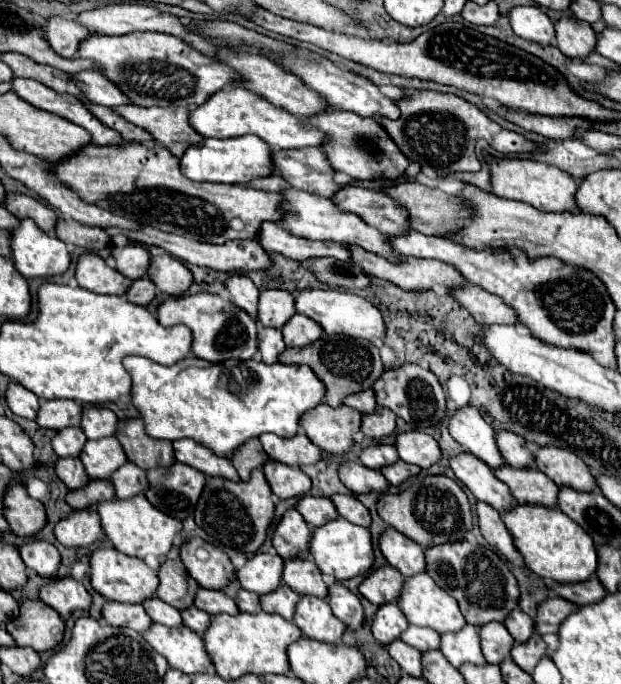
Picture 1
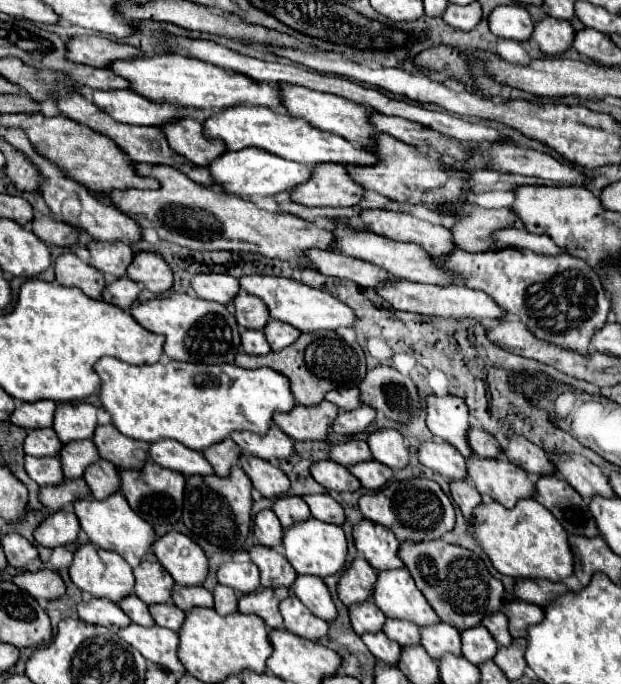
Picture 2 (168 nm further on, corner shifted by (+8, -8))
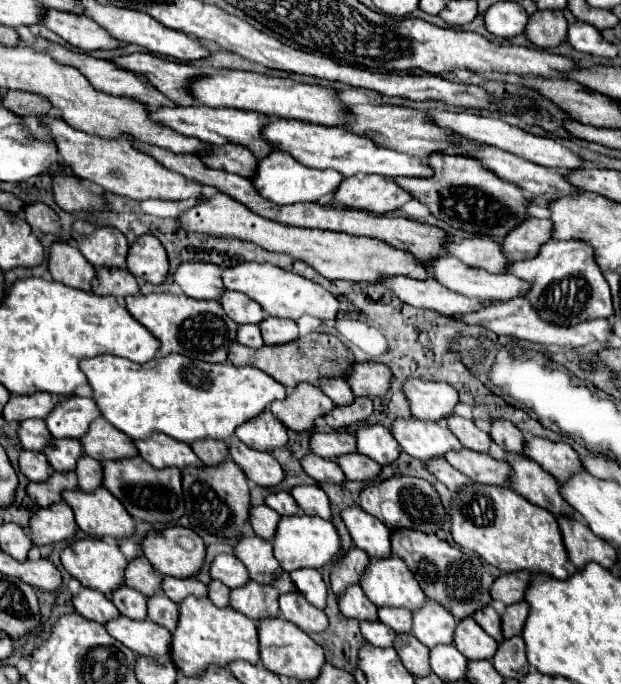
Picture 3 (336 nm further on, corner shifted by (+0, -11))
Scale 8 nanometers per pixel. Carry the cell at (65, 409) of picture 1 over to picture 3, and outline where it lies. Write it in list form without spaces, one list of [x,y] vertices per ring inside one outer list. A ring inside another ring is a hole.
[[[34,392],[32,396],[10,396],[8,404],[2,410],[6,420],[28,420],[28,418],[46,418],[54,408],[52,396],[48,392]]]

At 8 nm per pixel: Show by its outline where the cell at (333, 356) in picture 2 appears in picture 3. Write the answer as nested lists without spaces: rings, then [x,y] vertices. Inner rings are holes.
[[[312,332],[302,338],[296,338],[288,344],[276,344],[276,346],[262,346],[258,350],[234,344],[228,350],[228,360],[234,366],[256,366],[262,372],[270,374],[276,382],[284,384],[288,390],[292,390],[300,382],[318,384],[322,376],[326,378],[344,378],[348,368],[352,366],[352,352],[340,342],[338,336],[326,334],[326,332]]]

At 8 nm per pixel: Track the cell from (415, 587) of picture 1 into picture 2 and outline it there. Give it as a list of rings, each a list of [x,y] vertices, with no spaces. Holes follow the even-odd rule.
[[[392,569],[378,573],[374,585],[374,603],[386,617],[412,621],[414,625],[440,623],[438,613],[428,605],[422,591],[414,585],[406,569]]]

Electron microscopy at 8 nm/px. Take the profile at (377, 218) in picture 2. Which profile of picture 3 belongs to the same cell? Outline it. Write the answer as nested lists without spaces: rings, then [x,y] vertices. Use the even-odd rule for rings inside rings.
[[[466,238],[466,240],[452,240],[446,244],[448,254],[460,258],[468,266],[484,268],[492,274],[496,272],[508,272],[510,260],[500,252],[500,244],[494,242],[492,238]]]

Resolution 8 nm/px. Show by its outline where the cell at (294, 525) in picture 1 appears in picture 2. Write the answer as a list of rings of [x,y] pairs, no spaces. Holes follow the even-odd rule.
[[[260,511],[254,519],[254,535],[260,545],[268,545],[278,549],[284,537],[284,527],[272,511]]]

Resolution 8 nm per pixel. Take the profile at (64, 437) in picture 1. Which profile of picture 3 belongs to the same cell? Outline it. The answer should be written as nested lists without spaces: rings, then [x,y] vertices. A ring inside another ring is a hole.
[[[22,420],[18,424],[18,438],[24,450],[44,450],[44,446],[48,444],[48,440],[52,438],[44,420]]]

